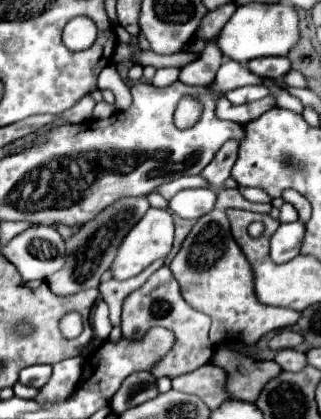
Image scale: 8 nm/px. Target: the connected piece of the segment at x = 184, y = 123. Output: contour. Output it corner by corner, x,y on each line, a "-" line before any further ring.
193,96
181,98
175,110
175,126
181,130
191,128
199,118
201,118
201,104

